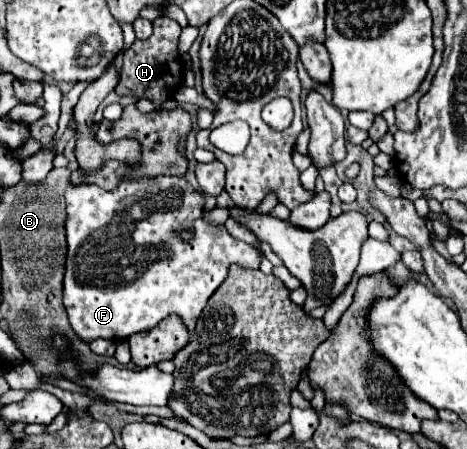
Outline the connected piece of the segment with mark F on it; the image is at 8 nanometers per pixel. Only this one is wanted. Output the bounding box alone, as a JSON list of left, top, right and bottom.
[63,176,263,340]

